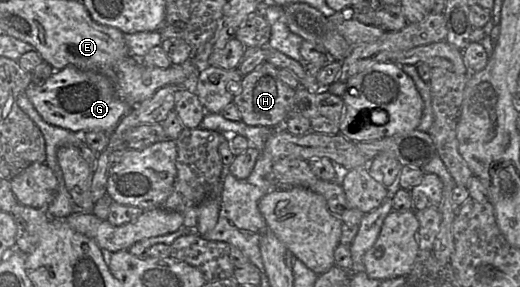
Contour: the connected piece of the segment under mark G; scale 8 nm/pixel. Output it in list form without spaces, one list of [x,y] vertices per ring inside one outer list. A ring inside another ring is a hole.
[[[74,66],[54,72],[43,85],[30,85],[25,95],[45,122],[74,133],[93,130],[110,133],[132,109],[117,97],[111,82],[105,76]]]

